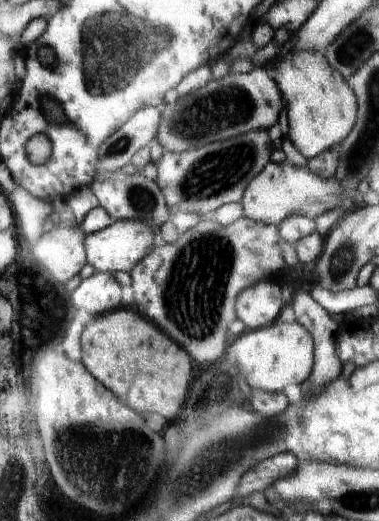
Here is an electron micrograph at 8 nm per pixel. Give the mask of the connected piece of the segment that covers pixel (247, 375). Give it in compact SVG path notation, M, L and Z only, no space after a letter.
M300 324L246 330L233 340L232 353L248 386L266 392L282 392L286 386L302 384L310 376L314 364L312 338Z

